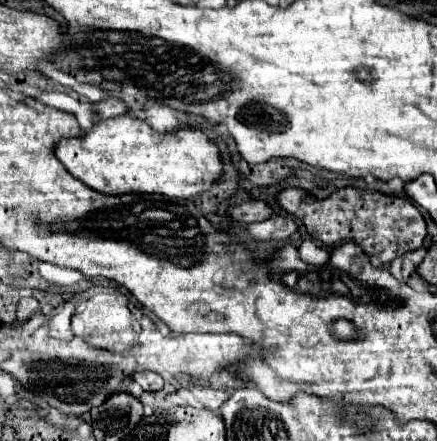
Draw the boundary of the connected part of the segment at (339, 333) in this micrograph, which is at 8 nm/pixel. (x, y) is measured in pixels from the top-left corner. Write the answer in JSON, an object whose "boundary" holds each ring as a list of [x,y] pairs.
{"boundary":[[[336,319],[332,323],[332,329],[330,331],[332,331],[332,335],[336,339],[358,339],[360,337],[358,329],[348,319]]]}

